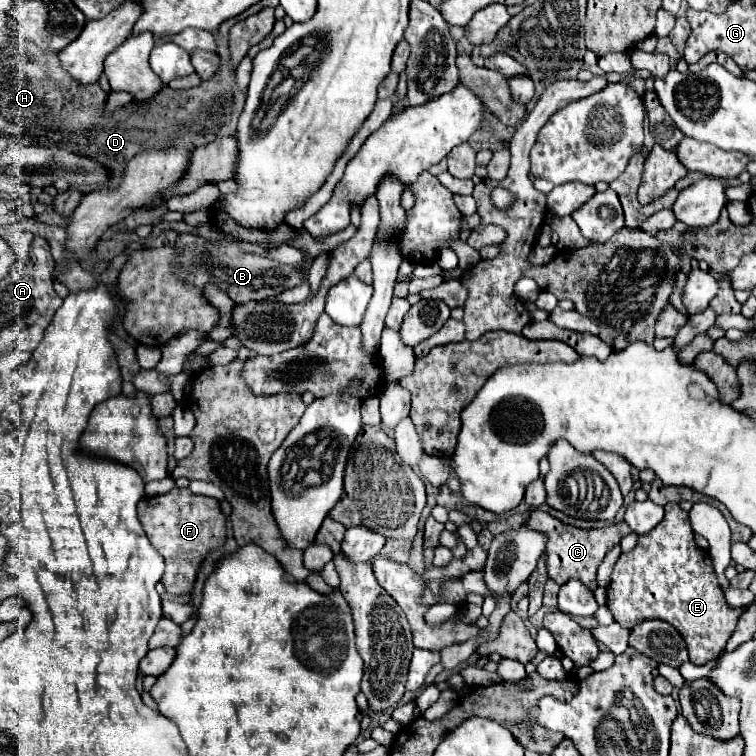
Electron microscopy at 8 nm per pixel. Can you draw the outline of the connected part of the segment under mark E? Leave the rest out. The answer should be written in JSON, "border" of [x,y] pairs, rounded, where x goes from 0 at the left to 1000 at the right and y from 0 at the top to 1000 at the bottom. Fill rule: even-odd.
{"border":[[[896,665],[880,668],[877,689],[856,708],[848,708],[845,718],[837,729],[824,731],[819,737],[819,742],[813,745],[813,753],[811,753],[808,771],[803,774],[803,803],[811,811],[813,821],[829,832],[837,832],[843,824],[848,824],[853,819],[874,819],[874,821],[888,824],[906,845],[909,861],[911,861],[911,874],[917,880],[933,880],[956,864],[967,837],[972,835],[975,819],[985,808],[985,803],[967,803],[959,795],[956,779],[948,771],[948,761],[946,761],[946,753],[940,745],[940,737],[935,729],[930,729],[919,721],[917,700],[911,694],[911,681]]]}

